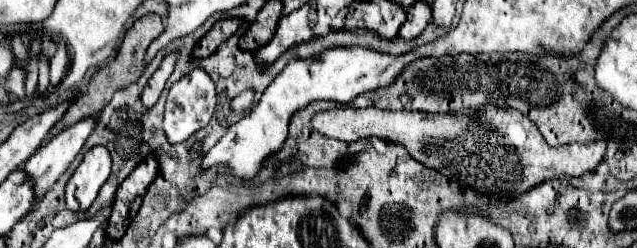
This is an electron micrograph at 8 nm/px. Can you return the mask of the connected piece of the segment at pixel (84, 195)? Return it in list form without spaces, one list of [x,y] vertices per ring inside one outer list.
[[[102,145],[92,147],[84,155],[82,163],[74,169],[64,189],[64,201],[70,211],[88,209],[94,203],[100,187],[106,183],[110,175],[110,165],[112,165],[110,153]]]

